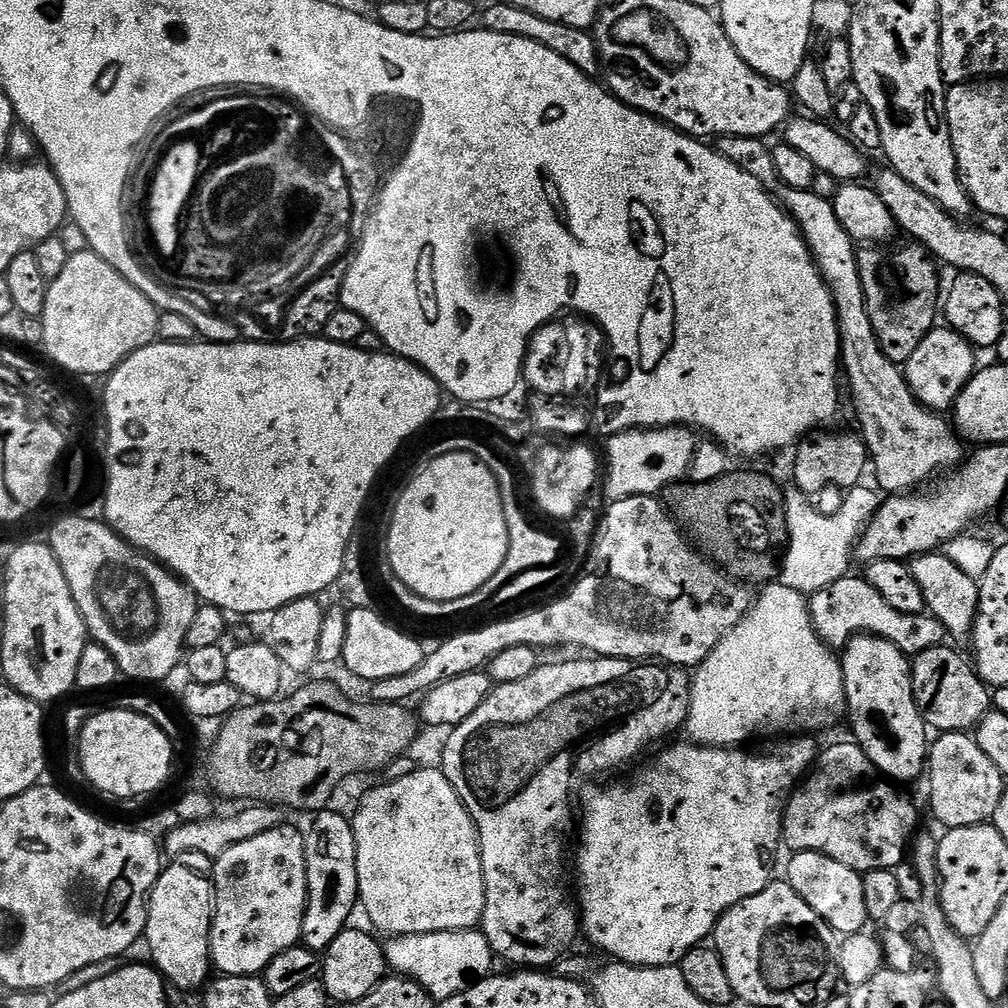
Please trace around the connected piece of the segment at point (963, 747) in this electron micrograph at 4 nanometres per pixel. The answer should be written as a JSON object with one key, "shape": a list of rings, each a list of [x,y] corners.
{"shape":[[[941,732],[931,741],[926,761],[927,780],[932,812],[945,829],[989,823],[1006,791],[1006,777],[986,758],[975,735],[967,732]]]}

